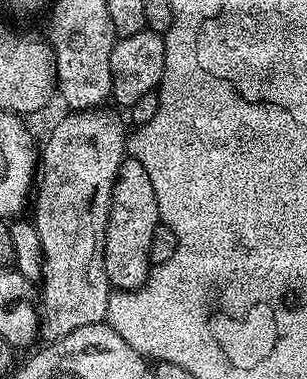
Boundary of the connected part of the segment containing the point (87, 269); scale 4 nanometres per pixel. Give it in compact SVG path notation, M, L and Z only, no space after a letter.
M74 111L66 117L50 133L50 138L46 141L46 146L41 146L40 160L36 165L36 188L32 193L32 205L34 201L34 214L32 220L36 227L36 235L40 235L40 247L42 248L42 275L40 278L40 300L38 303L38 328L43 342L49 343L58 341L64 335L72 335L72 331L77 331L80 327L89 325L101 325L105 322L108 311L108 299L112 292L112 286L108 275L104 271L104 239L108 231L108 215L110 214L110 204L112 203L112 187L118 174L118 168L123 157L128 153L128 137L122 134L122 125L114 117L102 113L106 111Z

